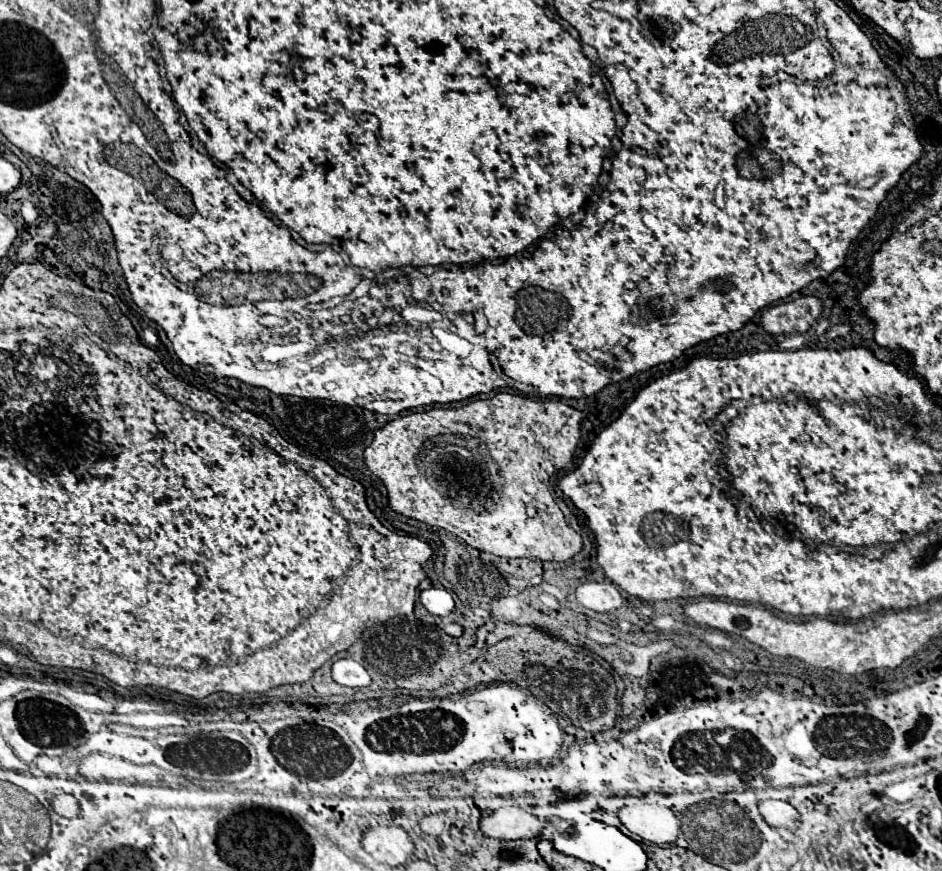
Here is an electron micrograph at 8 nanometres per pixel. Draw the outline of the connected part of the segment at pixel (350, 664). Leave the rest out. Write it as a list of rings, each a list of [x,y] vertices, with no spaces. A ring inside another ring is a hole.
[[[351,658],[333,662],[331,676],[339,686],[345,686],[345,688],[367,688],[371,684],[371,676],[367,674],[367,670]]]

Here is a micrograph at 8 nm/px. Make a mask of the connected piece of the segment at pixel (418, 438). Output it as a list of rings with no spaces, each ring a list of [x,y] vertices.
[[[497,392],[491,398],[473,400],[459,408],[429,408],[425,412],[407,412],[395,420],[389,420],[379,430],[375,430],[375,438],[365,448],[363,458],[365,458],[367,468],[383,480],[383,484],[387,488],[387,496],[389,496],[389,506],[395,512],[399,512],[407,518],[425,522],[429,526],[443,528],[443,530],[459,536],[465,544],[469,544],[481,552],[489,552],[495,556],[507,556],[507,558],[535,558],[535,560],[549,560],[549,562],[567,562],[583,550],[583,538],[579,532],[575,532],[569,526],[565,514],[557,506],[557,502],[549,490],[549,480],[551,480],[551,476],[557,474],[557,470],[565,468],[571,462],[575,446],[581,440],[581,424],[583,424],[583,420],[587,420],[587,416],[589,416],[587,412],[571,408],[569,404],[565,404],[557,398],[527,398],[527,396],[513,394],[513,392]]]

